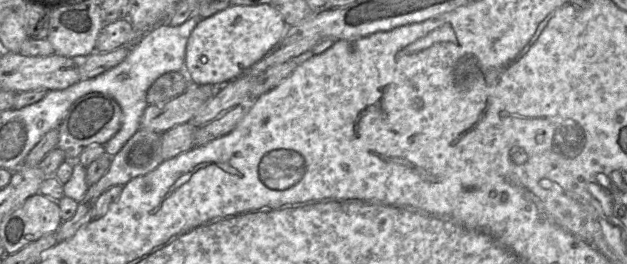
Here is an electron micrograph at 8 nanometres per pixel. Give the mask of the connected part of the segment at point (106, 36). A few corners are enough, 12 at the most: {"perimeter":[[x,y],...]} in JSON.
{"perimeter":[[128,18],[106,23],[96,52],[132,44],[137,33]]}

